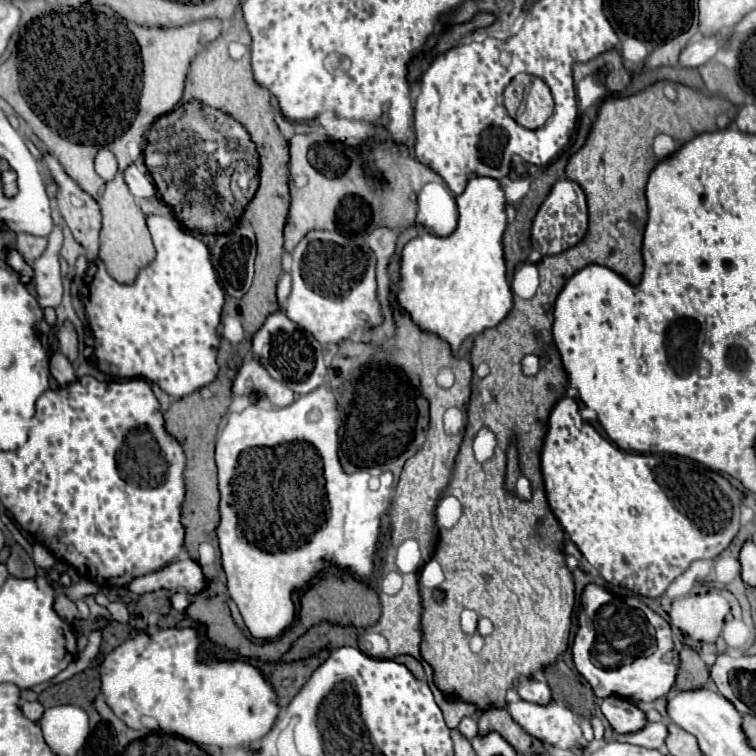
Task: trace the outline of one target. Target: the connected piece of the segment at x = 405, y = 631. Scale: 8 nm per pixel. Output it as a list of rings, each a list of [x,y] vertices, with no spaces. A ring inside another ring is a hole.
[[[403,574],[403,588],[395,596],[379,596],[381,598],[381,618],[373,628],[367,628],[363,632],[381,632],[389,640],[389,654],[411,654],[419,660],[423,656],[419,654],[419,642],[423,640],[423,630],[419,630],[419,618],[421,618],[421,594],[419,594],[419,576],[415,574]]]

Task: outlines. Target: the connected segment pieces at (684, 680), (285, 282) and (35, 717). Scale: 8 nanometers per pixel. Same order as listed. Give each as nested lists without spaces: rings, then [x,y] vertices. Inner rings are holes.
[[[683,646],[679,650],[679,670],[677,670],[675,686],[679,690],[701,688],[707,684],[707,678],[709,678],[707,664],[699,658],[699,654],[693,648]]]
[[[283,274],[281,280],[279,280],[279,284],[277,284],[277,298],[279,298],[281,304],[287,300],[289,292],[291,292],[291,276],[289,274]]]
[[[23,702],[21,706],[23,706],[23,714],[33,722],[39,722],[39,718],[43,716],[43,710],[45,710],[39,702]]]

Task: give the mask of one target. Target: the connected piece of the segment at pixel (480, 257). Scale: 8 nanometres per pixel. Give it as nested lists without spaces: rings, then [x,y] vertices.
[[[471,176],[465,190],[457,196],[459,224],[449,236],[419,234],[413,238],[401,254],[401,282],[399,282],[399,304],[411,314],[413,322],[427,332],[439,334],[447,340],[453,352],[459,350],[467,336],[475,336],[487,328],[497,326],[511,310],[513,294],[505,276],[505,254],[503,254],[503,232],[507,228],[507,198],[501,180],[491,176]]]

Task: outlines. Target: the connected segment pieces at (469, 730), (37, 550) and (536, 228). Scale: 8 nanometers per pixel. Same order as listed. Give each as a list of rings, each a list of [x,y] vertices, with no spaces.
[[[463,718],[457,728],[459,728],[459,732],[461,732],[465,738],[469,738],[469,740],[477,734],[477,722],[475,722],[473,718]]]
[[[39,542],[33,546],[33,560],[35,560],[37,566],[41,566],[45,570],[55,566],[55,556],[43,544],[39,544]]]
[[[567,178],[557,180],[533,220],[531,246],[535,250],[539,250],[543,256],[559,254],[559,252],[575,246],[585,236],[585,232],[587,232],[587,204],[585,204],[585,194],[583,194],[581,186]]]

